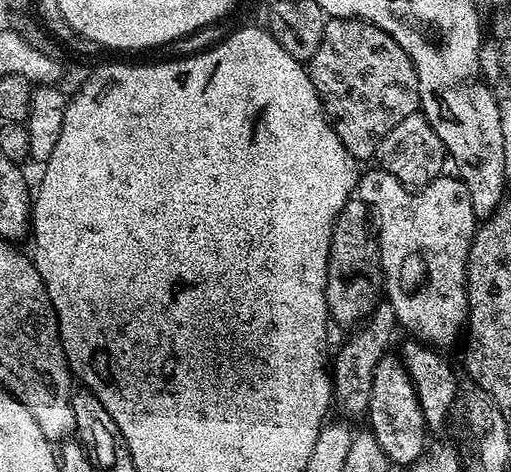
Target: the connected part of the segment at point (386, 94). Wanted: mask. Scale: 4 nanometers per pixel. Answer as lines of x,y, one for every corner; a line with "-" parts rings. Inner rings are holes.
329,18
323,28
323,44
319,44
319,52
315,52
307,69
325,119
329,121
329,129
335,132
340,146
351,152
354,160
372,159
377,143
407,116
418,113
421,104
419,76
411,56
407,56
405,49
373,22
365,22
361,18

